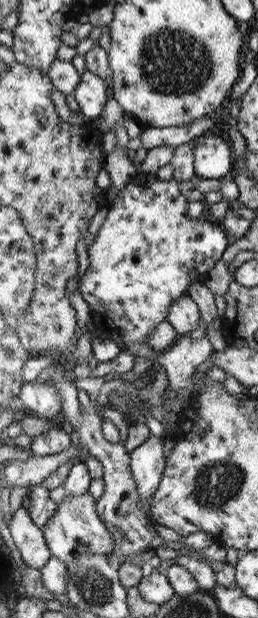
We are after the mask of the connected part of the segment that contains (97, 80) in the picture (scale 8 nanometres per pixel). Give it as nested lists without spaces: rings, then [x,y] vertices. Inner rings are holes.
[[[87,68],[75,95],[80,104],[82,119],[92,123],[103,114],[109,102],[109,84],[104,78]]]

